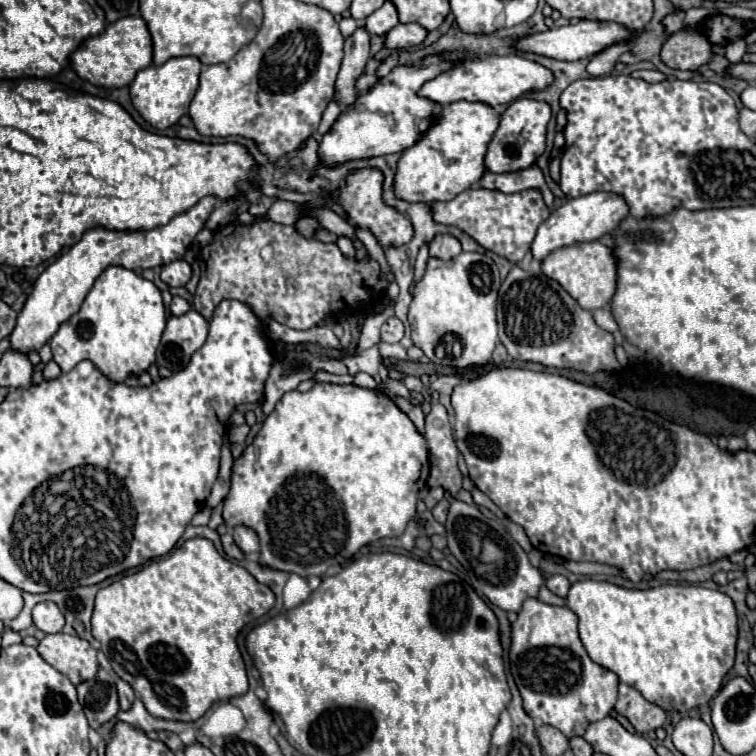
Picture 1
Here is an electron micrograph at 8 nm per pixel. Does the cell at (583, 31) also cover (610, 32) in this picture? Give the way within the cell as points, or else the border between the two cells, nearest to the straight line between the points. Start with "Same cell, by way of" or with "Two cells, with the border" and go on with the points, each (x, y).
Same cell, by way of (595, 34)

